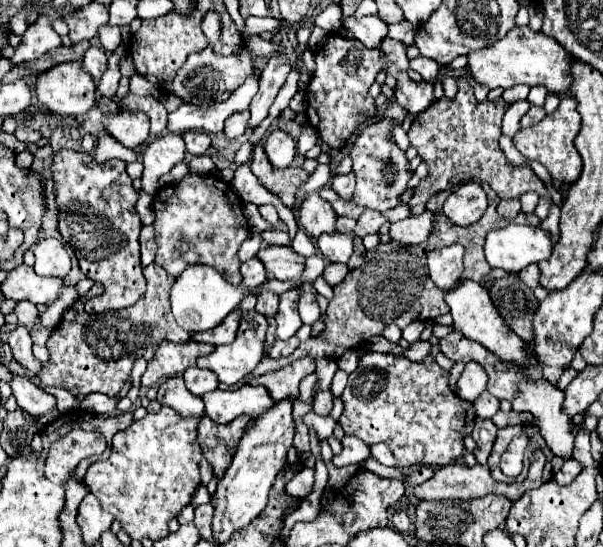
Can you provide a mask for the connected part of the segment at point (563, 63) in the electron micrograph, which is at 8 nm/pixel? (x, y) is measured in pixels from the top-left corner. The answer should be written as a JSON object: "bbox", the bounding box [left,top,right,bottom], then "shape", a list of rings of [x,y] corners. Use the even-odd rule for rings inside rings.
{"bbox":[467,27,571,95],"shape":[[[515,27],[503,41],[479,49],[467,55],[467,71],[475,79],[475,83],[487,87],[489,91],[495,87],[509,89],[513,85],[545,85],[549,93],[563,95],[571,85],[571,57],[565,49],[543,33],[535,33],[529,27]]]}

